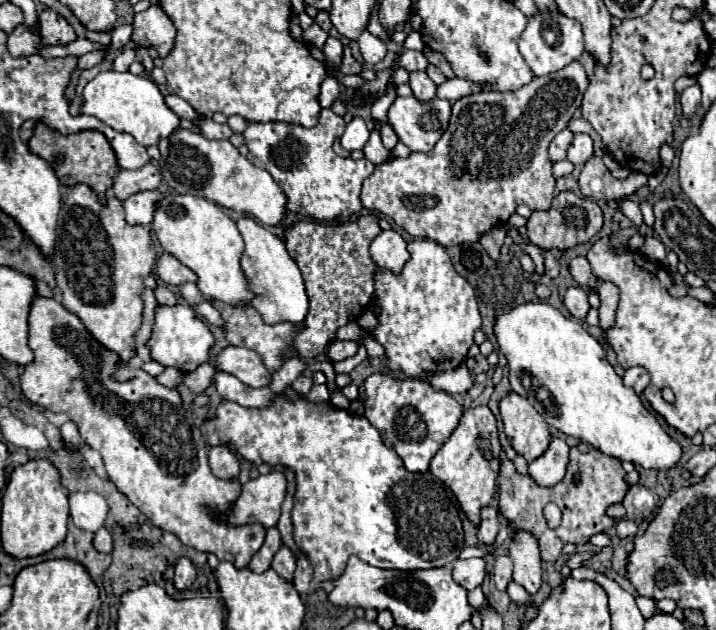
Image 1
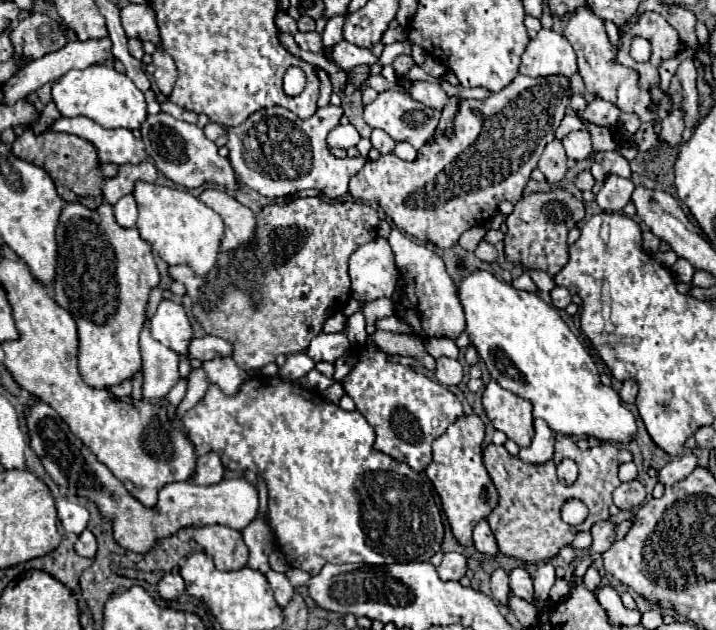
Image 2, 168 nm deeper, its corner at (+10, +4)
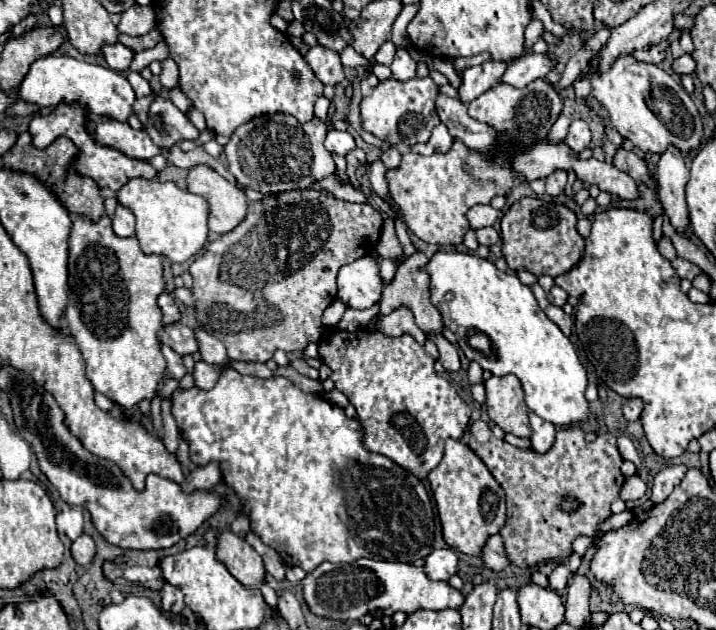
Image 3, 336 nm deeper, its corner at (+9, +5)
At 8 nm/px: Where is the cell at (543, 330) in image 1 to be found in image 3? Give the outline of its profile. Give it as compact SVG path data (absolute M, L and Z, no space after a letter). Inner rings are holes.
M447 251L435 253L425 265L425 271L431 277L431 301L441 311L445 327L455 333L457 343L467 355L467 359L477 361L485 371L491 371L493 375L507 375L507 373L517 375L525 391L527 407L541 419L553 423L555 427L571 427L589 419L591 407L585 397L587 371L581 365L569 337L541 311L533 291L527 285L523 285L517 279L517 275L503 273L491 261L481 259L477 255L447 253ZM479 333L483 333L489 339L489 345L481 347L471 345L471 339Z

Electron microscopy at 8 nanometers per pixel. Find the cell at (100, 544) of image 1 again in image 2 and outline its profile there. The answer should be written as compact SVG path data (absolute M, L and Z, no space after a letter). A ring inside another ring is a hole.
M84 530L80 536L78 536L78 542L74 544L74 550L76 554L84 556L84 558L94 558L96 554L96 538L90 530Z

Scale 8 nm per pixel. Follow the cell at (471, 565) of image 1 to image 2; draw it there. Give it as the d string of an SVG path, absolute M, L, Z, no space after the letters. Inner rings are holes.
M458 552L444 554L440 566L436 568L440 580L460 580L466 574L466 558Z

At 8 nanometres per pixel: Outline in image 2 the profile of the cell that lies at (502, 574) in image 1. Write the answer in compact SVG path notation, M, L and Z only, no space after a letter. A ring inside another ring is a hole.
M498 568L498 570L492 574L492 584L490 584L490 588L492 588L494 600L498 600L500 604L508 606L510 586L508 586L508 574L506 574L502 568Z

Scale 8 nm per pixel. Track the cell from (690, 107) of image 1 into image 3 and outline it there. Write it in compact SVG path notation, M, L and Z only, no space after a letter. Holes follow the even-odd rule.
M673 145L661 155L657 165L657 183L659 183L659 197L663 203L665 213L669 215L673 227L687 235L689 211L685 203L685 185L689 181L689 169L679 149Z

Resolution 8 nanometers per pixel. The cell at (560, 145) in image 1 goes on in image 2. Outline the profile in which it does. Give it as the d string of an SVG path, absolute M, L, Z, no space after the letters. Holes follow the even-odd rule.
M552 140L546 146L544 154L540 156L538 170L546 176L548 184L558 184L560 180L564 180L568 166L566 166L566 152L564 152L560 140Z

